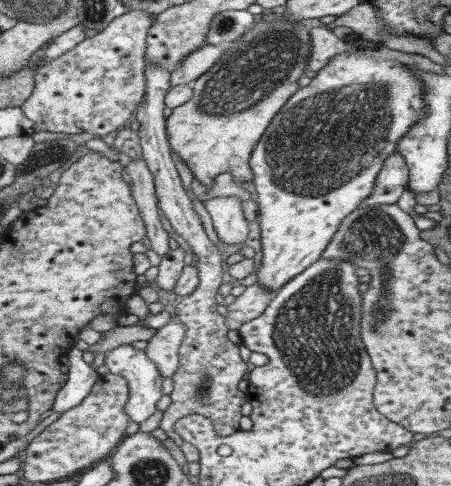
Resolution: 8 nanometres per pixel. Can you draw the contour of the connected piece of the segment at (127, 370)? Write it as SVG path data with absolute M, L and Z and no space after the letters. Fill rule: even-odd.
M132 343L122 344L105 355L104 365L108 367L109 372L120 375L128 383L130 394L128 394L128 402L124 404L124 412L130 415L130 422L137 422L138 424L144 422L156 412L158 400L164 396L162 393L164 378L160 375L158 365L147 356L145 350L134 348Z

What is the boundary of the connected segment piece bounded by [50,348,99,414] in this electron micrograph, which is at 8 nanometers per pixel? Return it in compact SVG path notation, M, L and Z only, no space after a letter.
M71 349L69 353L69 373L64 386L57 392L57 398L50 408L53 412L66 412L78 406L92 390L98 380L98 372L83 360L80 349Z

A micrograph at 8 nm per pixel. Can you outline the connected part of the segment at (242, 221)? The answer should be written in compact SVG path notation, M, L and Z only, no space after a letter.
M218 196L206 200L204 206L214 222L220 242L234 246L244 242L249 231L242 200L233 196Z

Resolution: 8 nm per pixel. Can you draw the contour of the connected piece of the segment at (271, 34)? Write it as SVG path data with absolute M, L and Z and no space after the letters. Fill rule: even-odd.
M273 15L258 23L254 22L238 40L227 44L218 62L192 82L194 95L188 102L173 109L166 120L165 128L171 152L177 154L178 158L188 166L200 184L210 188L214 184L214 178L222 172L230 172L238 186L242 182L246 184L253 182L254 173L249 163L252 152L257 148L264 130L272 123L276 114L299 90L298 79L304 76L310 53L312 53L312 36L306 23L290 22Z

